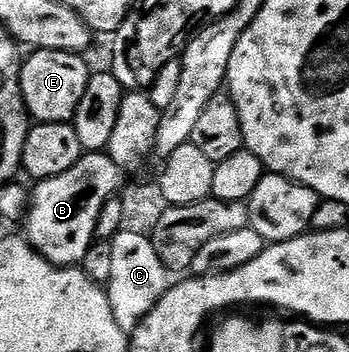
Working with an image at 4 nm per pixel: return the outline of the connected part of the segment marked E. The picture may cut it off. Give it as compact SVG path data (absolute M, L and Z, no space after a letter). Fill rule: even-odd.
M34 50L21 65L21 96L37 123L68 123L87 89L91 68L72 51Z

